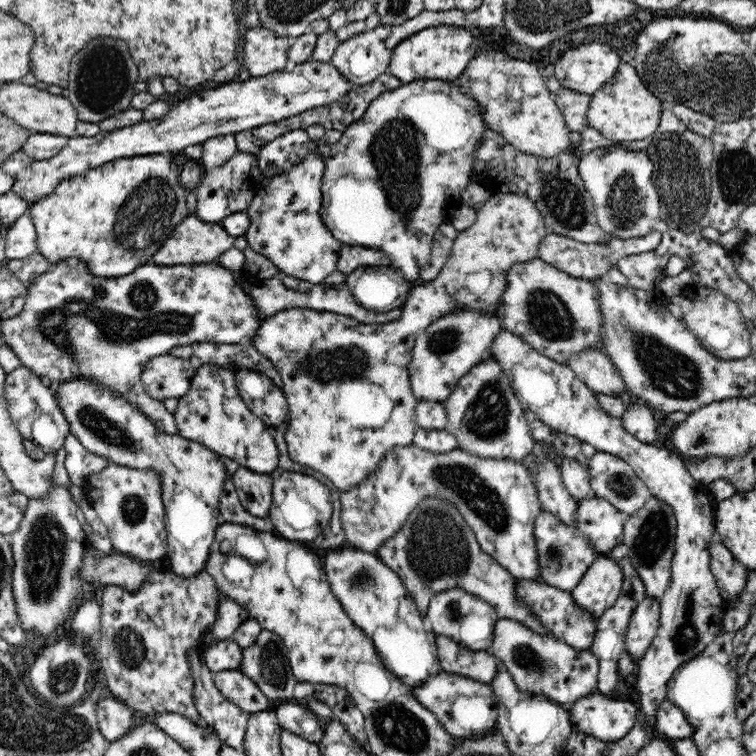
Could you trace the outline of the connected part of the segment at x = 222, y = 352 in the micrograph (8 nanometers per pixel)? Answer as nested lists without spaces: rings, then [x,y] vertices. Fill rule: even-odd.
[[[242,339],[234,344],[194,342],[190,346],[192,347],[192,354],[200,358],[202,363],[234,370],[258,371],[269,376],[270,380],[278,385],[278,388],[282,388],[282,377],[276,371],[276,367],[256,350],[251,339]]]

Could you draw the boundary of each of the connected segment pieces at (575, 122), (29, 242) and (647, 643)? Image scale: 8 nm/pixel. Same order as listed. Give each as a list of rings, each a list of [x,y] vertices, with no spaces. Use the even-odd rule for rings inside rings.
[[[561,89],[555,97],[558,108],[562,111],[565,123],[574,136],[590,127],[586,112],[590,104],[590,95],[571,89]]]
[[[31,215],[18,216],[7,232],[5,255],[8,260],[20,260],[38,252],[37,233]]]
[[[645,597],[632,614],[625,636],[625,654],[637,664],[651,647],[660,623],[659,599]]]

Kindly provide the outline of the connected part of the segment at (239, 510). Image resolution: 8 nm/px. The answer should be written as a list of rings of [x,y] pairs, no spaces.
[[[231,480],[226,482],[225,490],[222,492],[222,500],[220,500],[219,509],[218,521],[220,525],[222,523],[241,524],[259,531],[270,531],[270,533],[280,536],[268,517],[260,518],[251,515],[250,512],[243,507]]]

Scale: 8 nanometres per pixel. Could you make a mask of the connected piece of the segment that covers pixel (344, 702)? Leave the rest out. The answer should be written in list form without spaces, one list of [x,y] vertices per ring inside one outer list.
[[[299,682],[294,687],[293,701],[304,704],[306,698],[313,695],[330,706],[333,717],[345,726],[356,742],[366,746],[363,714],[346,689],[334,684]]]

